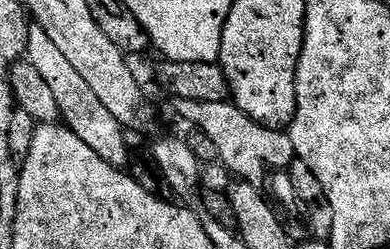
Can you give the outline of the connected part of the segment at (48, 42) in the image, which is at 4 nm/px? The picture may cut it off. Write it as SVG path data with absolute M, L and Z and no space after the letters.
M31 24L25 60L30 61L32 67L36 67L36 71L40 71L40 75L48 82L48 87L52 87L52 95L56 95L56 105L60 107L61 120L66 128L80 135L80 139L84 139L84 143L88 143L88 147L92 147L92 151L96 151L96 155L100 155L106 163L125 170L130 161L130 149L126 146L127 130L110 114L108 107L100 103L92 87L84 83L84 78L76 72L72 63L68 63L56 43L52 43L51 36L42 25Z

